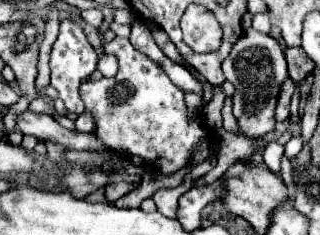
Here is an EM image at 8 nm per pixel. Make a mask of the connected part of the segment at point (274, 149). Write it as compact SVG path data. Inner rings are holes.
M271 142L265 146L263 150L263 160L265 160L265 166L275 172L275 174L281 174L281 168L279 168L279 162L281 162L281 156L283 156L283 146L277 144L277 142Z

